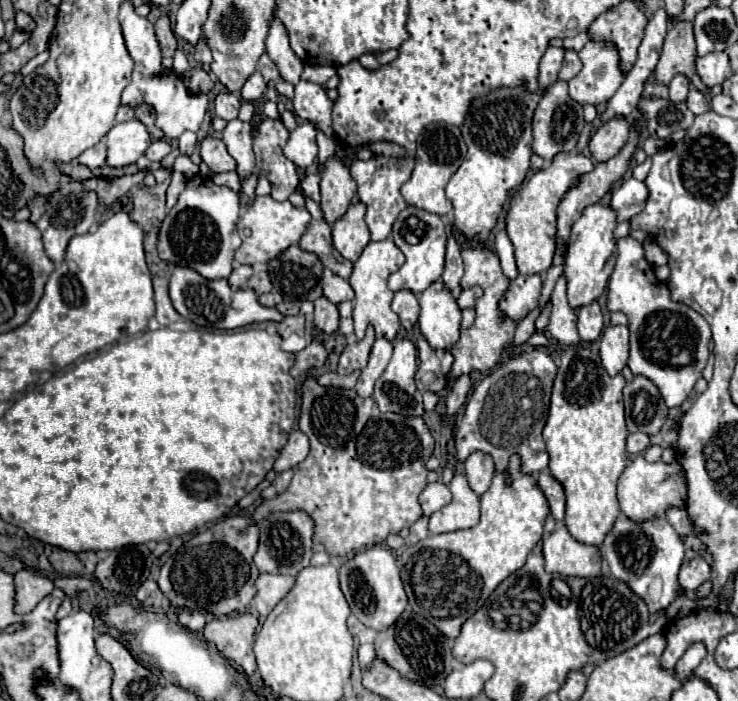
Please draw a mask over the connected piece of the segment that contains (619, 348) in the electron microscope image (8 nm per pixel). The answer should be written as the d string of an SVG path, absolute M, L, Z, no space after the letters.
M607 326L601 334L599 356L605 370L615 376L623 370L629 358L629 330L627 326Z

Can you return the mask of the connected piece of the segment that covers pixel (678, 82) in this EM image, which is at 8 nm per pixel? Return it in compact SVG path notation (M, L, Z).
M675 76L669 84L669 100L673 102L685 102L687 98L687 92L689 92L689 80L685 76Z

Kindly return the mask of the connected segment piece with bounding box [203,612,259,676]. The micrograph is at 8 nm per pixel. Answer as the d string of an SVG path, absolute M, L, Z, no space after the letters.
M249 612L237 616L223 616L211 620L205 626L203 636L207 642L215 644L225 658L237 662L245 670L245 674L251 676L257 670L253 654L253 634L257 626L259 620Z

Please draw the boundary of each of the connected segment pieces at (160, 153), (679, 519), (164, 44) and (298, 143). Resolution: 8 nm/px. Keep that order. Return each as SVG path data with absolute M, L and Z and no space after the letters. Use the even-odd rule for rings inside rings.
M157 140L145 150L145 158L149 162L161 162L171 152L171 144L167 140Z
M671 506L671 508L667 508L665 516L667 516L667 522L675 528L675 532L677 532L679 536L693 534L693 524L691 524L691 520L689 520L689 516L687 516L687 510L685 510L685 508Z
M167 14L155 22L155 32L157 32L157 40L159 40L161 48L177 48L177 40L171 30L171 20Z
M311 122L299 124L291 136L287 146L283 148L283 154L299 168L307 168L317 158L317 144L315 144L315 126Z

